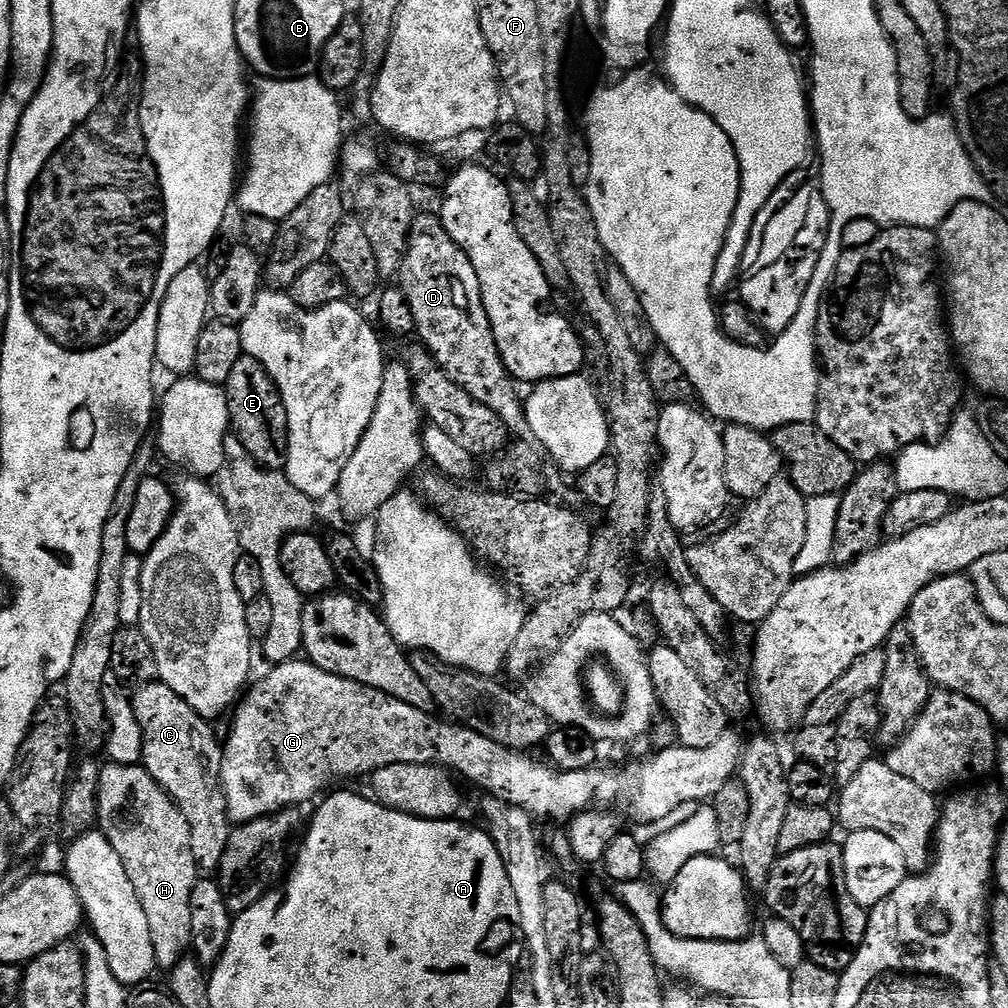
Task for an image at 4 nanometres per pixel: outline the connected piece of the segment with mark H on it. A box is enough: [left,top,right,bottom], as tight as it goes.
[96,762,198,970]

